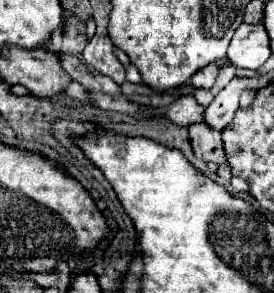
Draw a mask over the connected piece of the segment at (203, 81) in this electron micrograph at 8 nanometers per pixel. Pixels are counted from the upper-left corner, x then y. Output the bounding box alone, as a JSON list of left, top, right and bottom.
[191,63,219,89]

